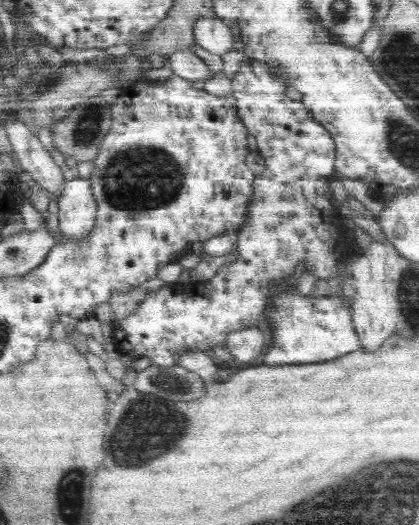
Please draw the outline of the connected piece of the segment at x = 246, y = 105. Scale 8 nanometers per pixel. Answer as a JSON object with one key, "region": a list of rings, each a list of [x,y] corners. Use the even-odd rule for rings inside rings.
{"region":[[[252,59],[241,62],[239,70],[231,78],[231,85],[237,115],[248,134],[255,136],[258,151],[265,160],[265,169],[253,182],[253,199],[246,213],[247,219],[237,235],[238,257],[231,264],[221,266],[213,276],[215,287],[211,298],[196,293],[191,296],[187,293],[177,294],[167,287],[159,287],[149,292],[133,314],[116,322],[115,329],[127,334],[123,342],[131,345],[131,354],[147,357],[153,365],[170,367],[176,364],[176,358],[182,352],[204,352],[223,346],[230,332],[263,323],[266,306],[280,283],[294,279],[302,272],[313,274],[318,280],[339,276],[348,271],[349,262],[362,252],[355,244],[350,226],[330,204],[333,197],[329,182],[338,177],[335,168],[336,146],[331,133],[312,118],[300,101],[293,101],[285,95],[286,84],[270,74],[262,62]]]}

